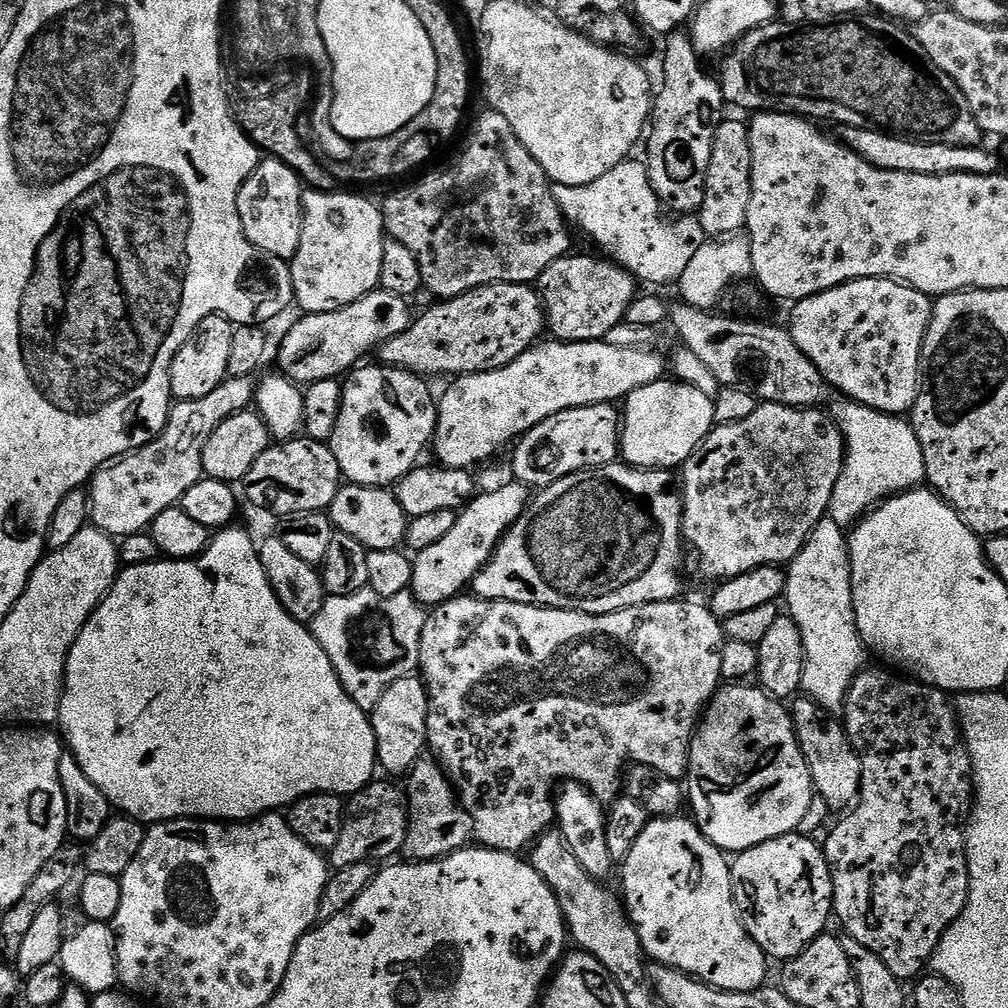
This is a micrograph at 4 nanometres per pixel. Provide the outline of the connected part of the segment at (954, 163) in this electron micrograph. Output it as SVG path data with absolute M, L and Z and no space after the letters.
M873 128L839 129L838 139L854 154L858 154L870 166L878 166L878 170L894 170L902 174L978 174L979 176L995 176L1001 171L1000 160L984 146L942 146L941 144L923 144L907 140L901 136L891 136Z

